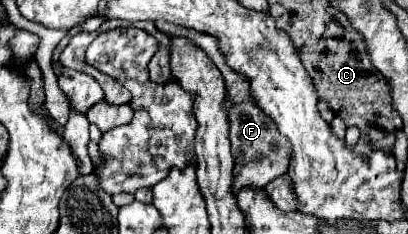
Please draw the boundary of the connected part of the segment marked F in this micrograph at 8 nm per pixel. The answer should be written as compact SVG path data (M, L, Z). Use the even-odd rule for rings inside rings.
M251 102L235 104L233 110L229 112L231 120L231 152L235 158L235 168L233 168L233 184L231 192L237 194L243 188L265 188L265 184L281 174L287 172L289 168L289 144L285 138L279 136L279 130L275 122L257 106Z

